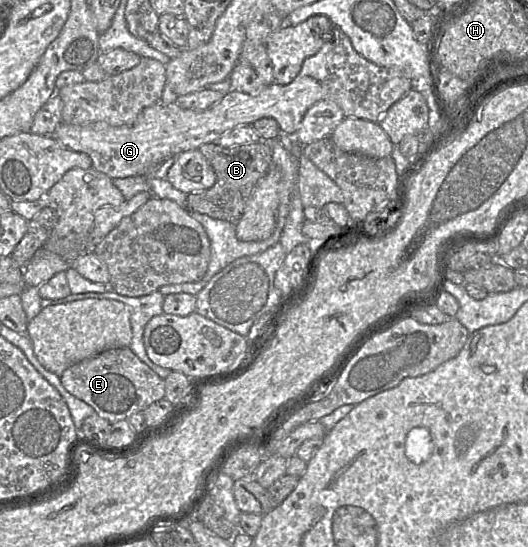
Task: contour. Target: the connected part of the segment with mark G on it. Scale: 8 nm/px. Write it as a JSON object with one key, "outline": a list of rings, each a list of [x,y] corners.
{"outline":[[[333,26],[332,39],[323,44],[315,55],[303,62],[299,74],[288,85],[271,83],[255,96],[230,90],[218,103],[206,110],[183,109],[176,102],[164,103],[158,101],[145,108],[139,114],[135,123],[129,126],[115,127],[100,122],[70,125],[61,122],[52,136],[65,147],[89,155],[92,160],[92,168],[106,174],[112,180],[147,176],[150,172],[154,175],[154,171],[169,158],[178,156],[182,152],[199,149],[201,145],[206,143],[216,143],[222,135],[230,130],[243,125],[252,125],[261,118],[274,119],[280,132],[296,133],[306,111],[322,100],[330,100],[336,103],[345,118],[359,118],[379,123],[380,118],[386,111],[412,88],[412,81],[403,72],[392,67],[378,66],[368,61],[355,51],[347,35],[339,27]]]}

